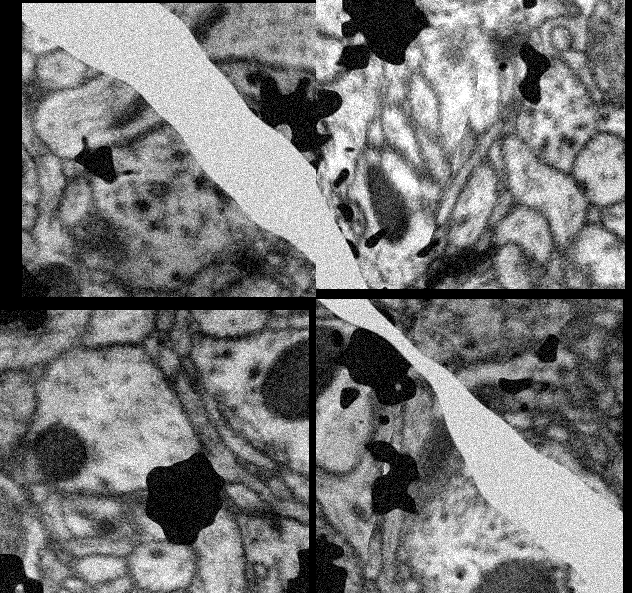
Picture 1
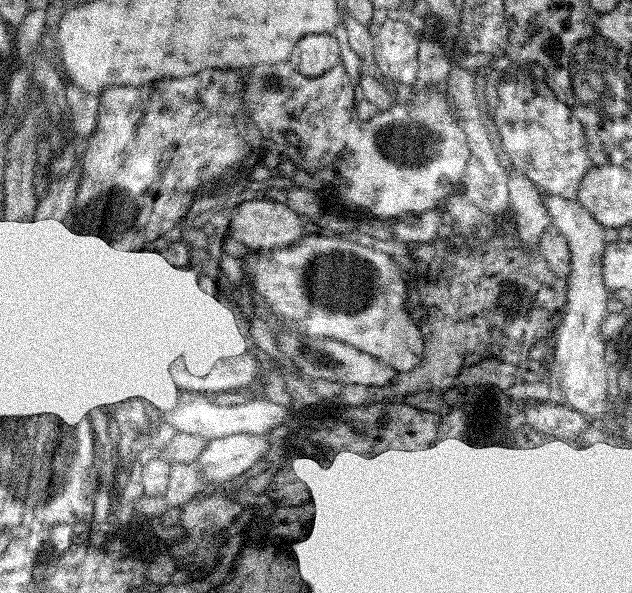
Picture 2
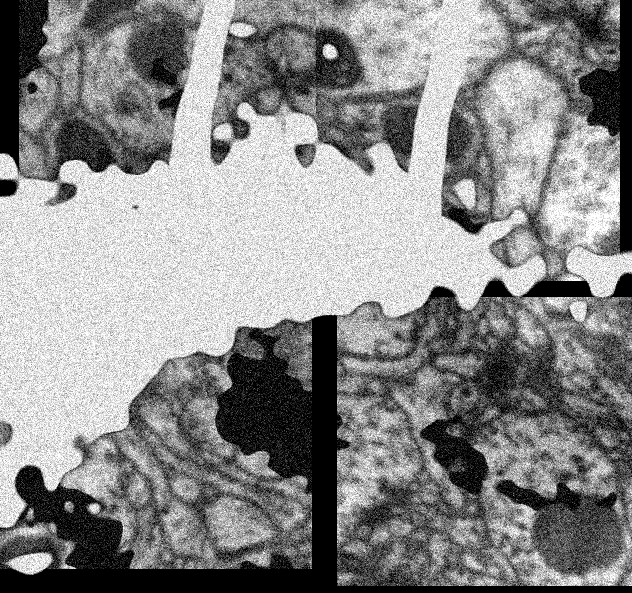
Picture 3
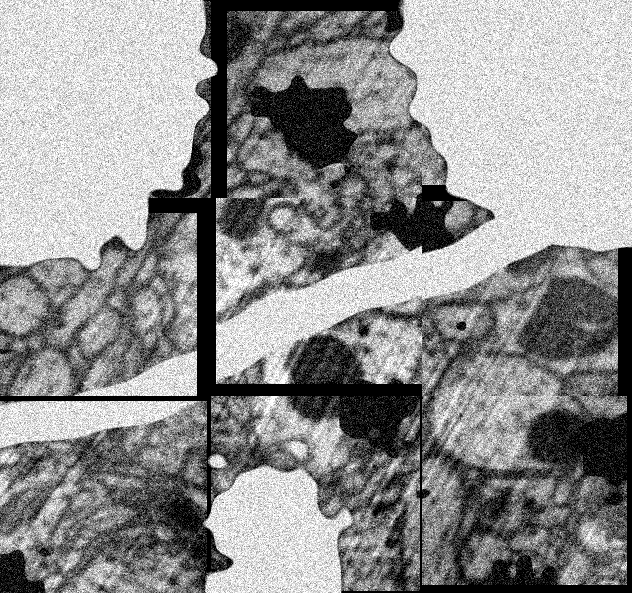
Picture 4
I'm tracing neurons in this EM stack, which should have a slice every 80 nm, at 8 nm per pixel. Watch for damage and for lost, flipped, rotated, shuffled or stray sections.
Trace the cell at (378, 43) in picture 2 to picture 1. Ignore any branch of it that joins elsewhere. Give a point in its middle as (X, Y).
(423, 106)

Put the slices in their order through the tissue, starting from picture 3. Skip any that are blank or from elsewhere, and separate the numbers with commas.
3, 4, 1, 2

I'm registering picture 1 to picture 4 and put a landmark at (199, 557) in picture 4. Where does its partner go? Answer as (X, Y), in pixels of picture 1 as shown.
(431, 489)

